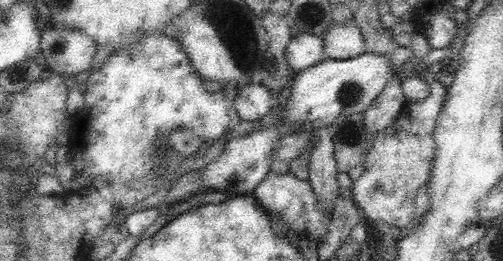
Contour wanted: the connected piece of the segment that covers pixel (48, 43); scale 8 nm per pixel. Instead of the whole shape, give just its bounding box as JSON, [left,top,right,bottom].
[40,27,97,77]

